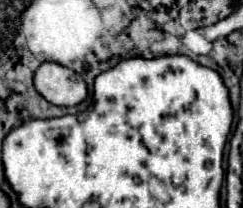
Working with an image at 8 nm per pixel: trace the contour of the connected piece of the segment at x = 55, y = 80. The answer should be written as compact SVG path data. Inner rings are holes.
M43 62L35 70L33 80L35 80L35 90L51 104L77 106L87 98L85 80L77 78L77 72L57 62Z

